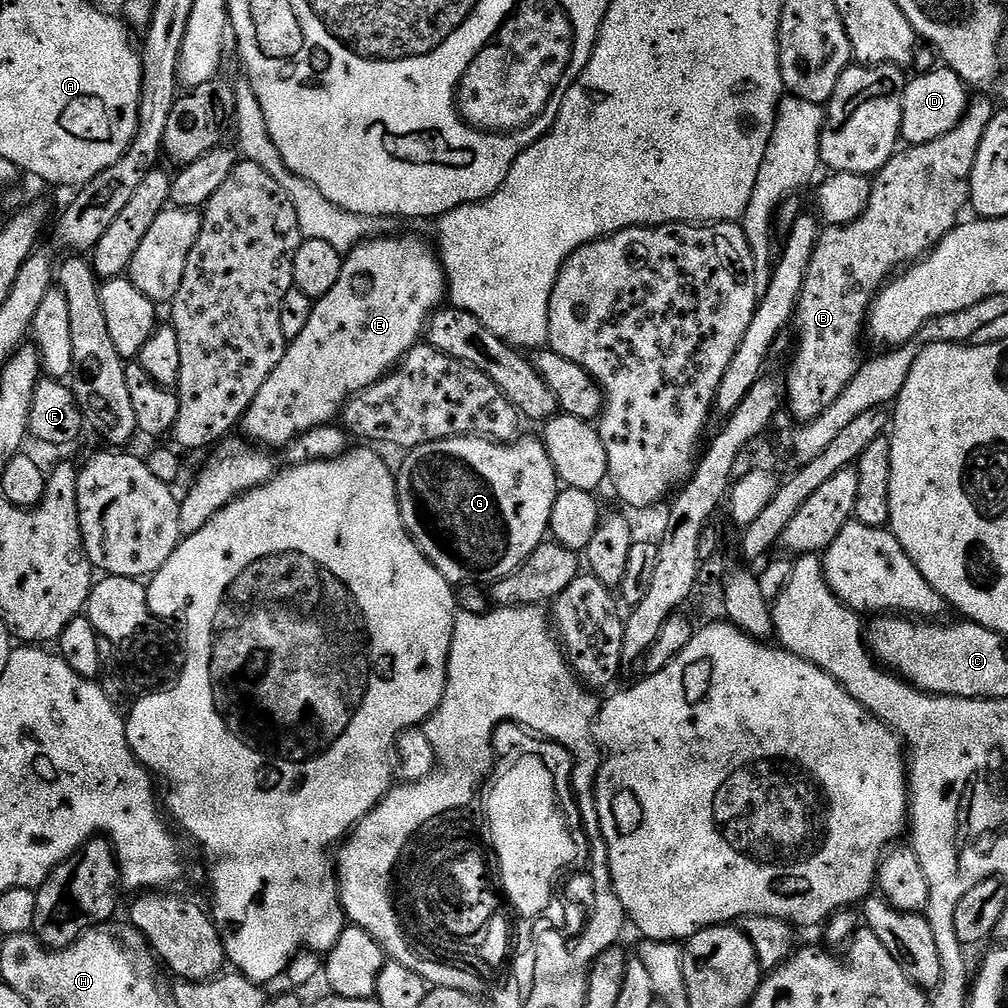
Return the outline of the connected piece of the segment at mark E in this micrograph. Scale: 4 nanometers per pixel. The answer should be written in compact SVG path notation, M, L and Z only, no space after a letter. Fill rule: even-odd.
M384 235L362 241L344 256L338 282L334 282L330 294L313 303L310 322L306 322L298 338L289 340L282 362L274 366L274 374L270 374L266 386L258 390L258 398L250 402L242 429L253 445L284 450L310 430L331 425L335 421L332 419L343 413L345 404L353 396L374 386L374 382L388 375L415 344L421 343L432 313L445 303L448 279L437 249L429 241L428 245L420 236Z

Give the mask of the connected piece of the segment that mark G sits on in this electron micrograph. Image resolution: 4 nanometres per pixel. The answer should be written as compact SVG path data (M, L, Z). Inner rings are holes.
M521 435L511 442L485 440L482 436L451 436L411 449L396 476L400 517L422 554L452 585L471 580L495 582L518 570L549 535L551 510L562 485L539 435Z

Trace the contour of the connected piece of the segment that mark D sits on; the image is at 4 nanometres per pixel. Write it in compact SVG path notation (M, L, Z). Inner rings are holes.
M947 66L933 67L931 72L922 72L905 83L902 98L902 126L900 135L908 146L934 142L942 134L950 134L964 117L970 103L970 89L964 79Z

